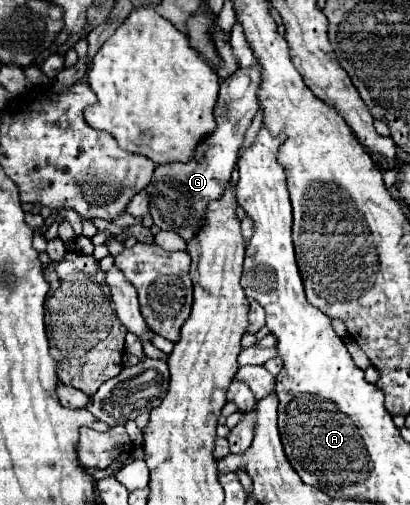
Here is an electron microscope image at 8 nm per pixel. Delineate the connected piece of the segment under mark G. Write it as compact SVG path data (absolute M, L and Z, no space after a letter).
M257 62L249 68L239 68L239 72L223 80L219 98L213 110L217 120L217 130L205 136L197 144L195 156L189 162L185 164L171 162L155 168L153 180L145 190L149 196L149 214L153 216L153 222L161 230L171 228L185 242L189 242L205 226L207 206L209 202L219 200L223 196L225 186L231 178L231 172L235 170L237 152L243 146L245 130L251 126L251 120L259 110L259 96L257 96L259 86L261 86L261 66Z

